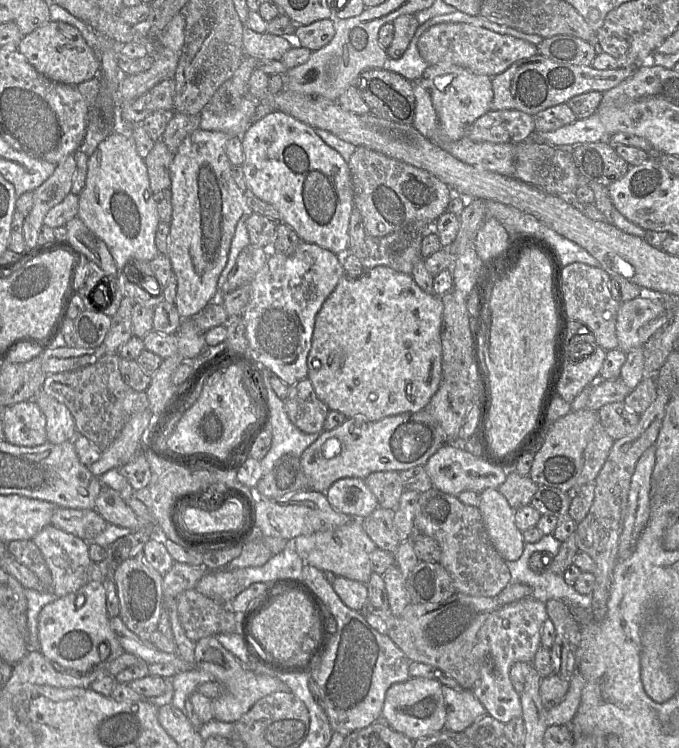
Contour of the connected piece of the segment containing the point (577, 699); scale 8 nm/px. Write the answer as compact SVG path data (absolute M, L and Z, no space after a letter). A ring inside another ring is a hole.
M576 671L569 682L569 691L564 700L547 711L546 723L553 725L570 725L576 715L581 702L584 678L580 671Z

